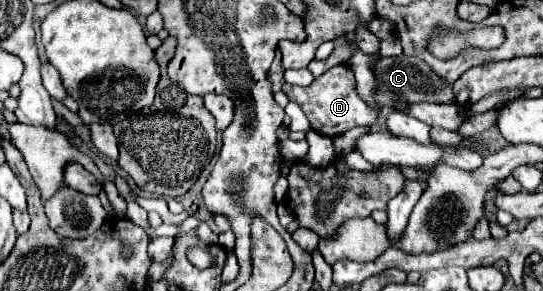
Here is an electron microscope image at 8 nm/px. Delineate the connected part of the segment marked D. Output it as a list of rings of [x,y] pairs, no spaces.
[[[338,64],[330,70],[326,70],[322,76],[314,78],[310,86],[292,86],[284,84],[282,92],[290,98],[290,102],[300,104],[302,112],[312,124],[312,130],[322,132],[330,138],[354,128],[354,126],[372,126],[380,114],[380,108],[368,106],[354,90],[354,72],[346,64]]]

